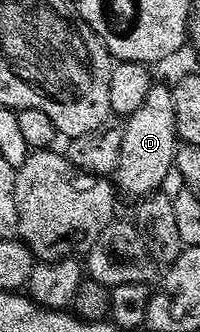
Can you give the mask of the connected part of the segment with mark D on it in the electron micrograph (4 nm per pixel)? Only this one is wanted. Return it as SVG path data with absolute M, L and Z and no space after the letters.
M154 83L146 91L142 107L134 111L123 122L122 151L118 155L118 167L114 174L114 185L121 194L131 199L147 197L159 190L160 185L172 173L178 148L176 120L174 119L174 95L166 84Z

